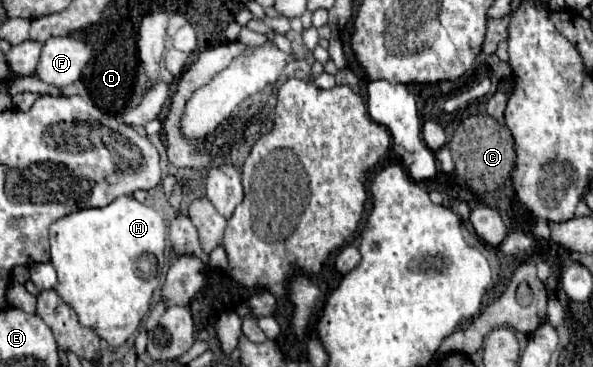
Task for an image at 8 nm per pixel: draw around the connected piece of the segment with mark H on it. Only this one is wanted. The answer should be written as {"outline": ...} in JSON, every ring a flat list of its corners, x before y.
{"outline":[[119,196,117,200,113,200,109,206,105,208,89,208,89,210,79,210,79,212,73,212,65,218,59,218,57,222,51,224,49,228,49,242,51,242,51,264,53,268,57,270,57,294,77,312,79,316,79,322,81,326,87,326,91,328,99,338,103,338,109,346,121,346,125,344,133,334,137,334,139,326,141,326,141,320,149,314,149,306,151,306,151,296,155,292,155,288,159,286,159,268,163,266,163,260,165,260,165,222,163,218,149,206,137,202,133,196]]}

